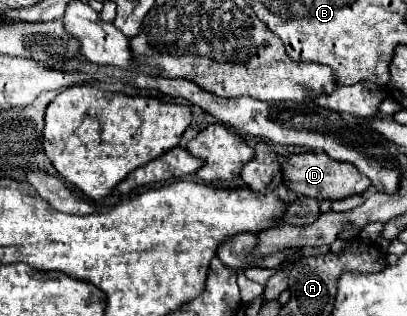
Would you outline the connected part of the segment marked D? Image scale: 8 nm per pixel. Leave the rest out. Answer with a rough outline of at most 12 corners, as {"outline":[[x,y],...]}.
{"outline":[[292,153],[284,185],[304,197],[346,199],[370,181],[324,153]]}

